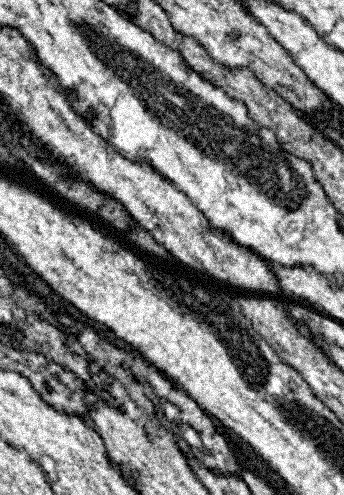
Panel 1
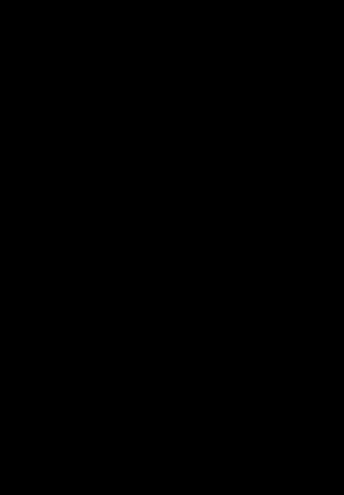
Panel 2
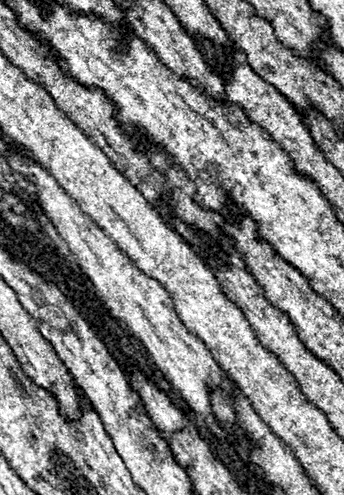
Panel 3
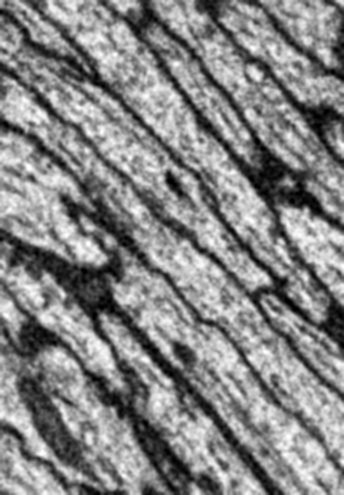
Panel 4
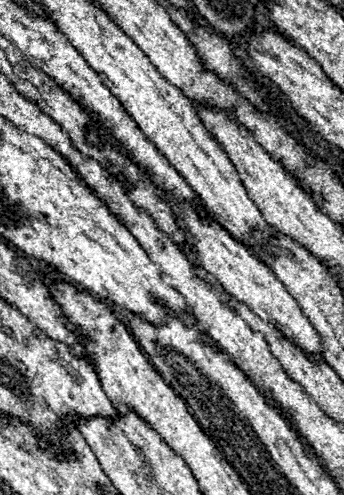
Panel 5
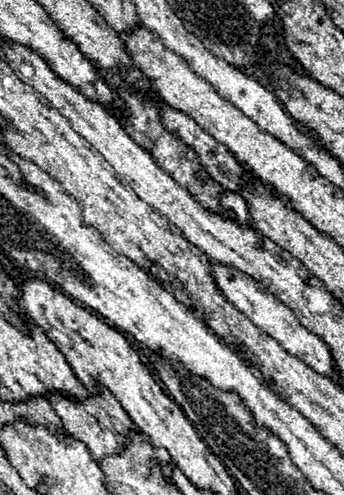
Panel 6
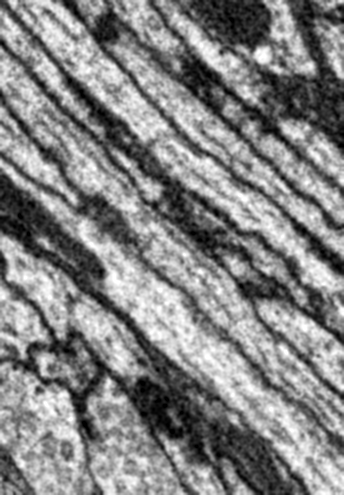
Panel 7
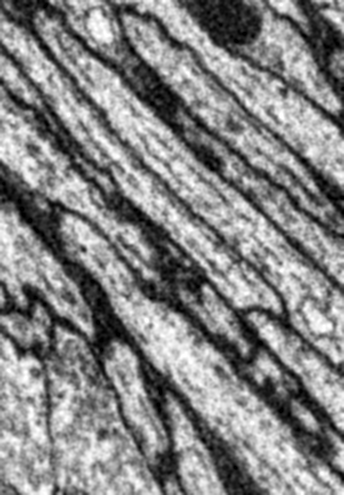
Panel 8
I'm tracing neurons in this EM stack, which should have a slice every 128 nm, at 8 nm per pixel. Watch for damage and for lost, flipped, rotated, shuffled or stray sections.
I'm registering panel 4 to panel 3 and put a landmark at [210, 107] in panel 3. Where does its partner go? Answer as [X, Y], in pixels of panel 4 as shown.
[201, 92]

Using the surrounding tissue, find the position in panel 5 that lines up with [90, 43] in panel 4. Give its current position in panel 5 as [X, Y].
[96, 52]

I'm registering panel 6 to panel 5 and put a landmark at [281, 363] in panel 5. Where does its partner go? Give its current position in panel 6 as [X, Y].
[278, 370]

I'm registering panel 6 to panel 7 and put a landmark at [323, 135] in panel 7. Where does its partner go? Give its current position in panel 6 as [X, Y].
[314, 141]

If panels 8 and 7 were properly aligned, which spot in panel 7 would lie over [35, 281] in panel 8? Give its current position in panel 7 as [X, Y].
[54, 292]

